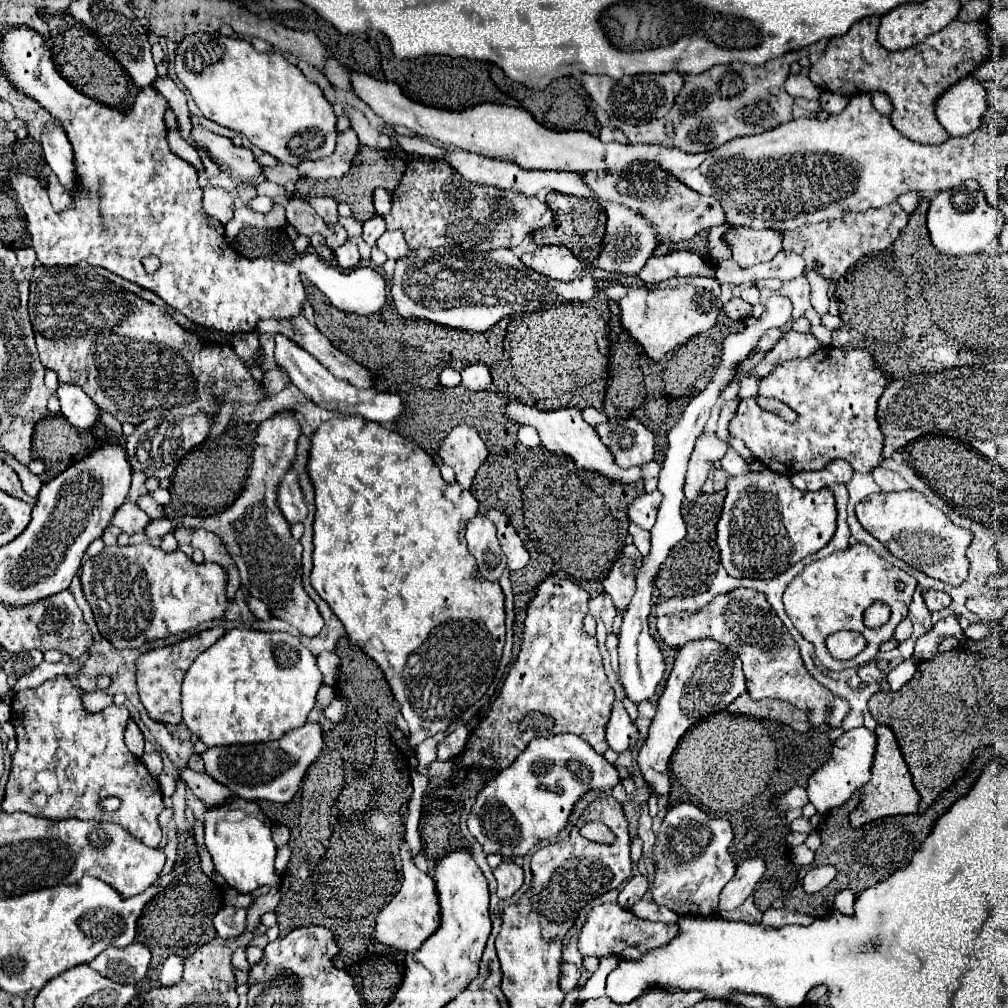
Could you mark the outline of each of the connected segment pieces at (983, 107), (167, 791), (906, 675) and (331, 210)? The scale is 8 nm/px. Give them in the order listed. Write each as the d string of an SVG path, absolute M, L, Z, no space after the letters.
M967 75L955 87L949 87L935 105L935 117L949 127L951 137L975 131L989 109L985 87L973 75Z
M162 772L158 778L159 787L163 796L170 797L176 789L176 778L172 775Z
M905 659L905 661L901 661L895 669L891 669L889 671L889 687L891 687L891 691L895 691L895 689L899 689L903 683L907 683L911 677L913 677L913 673L915 673L915 661L913 659Z
M305 197L305 199L317 213L321 213L321 217L327 225L337 223L339 215L337 215L337 201L335 199L331 199L331 197Z

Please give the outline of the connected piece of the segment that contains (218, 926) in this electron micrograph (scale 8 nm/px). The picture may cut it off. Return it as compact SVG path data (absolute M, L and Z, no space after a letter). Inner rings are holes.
M224 905L213 917L213 927L217 937L235 939L245 933L247 911L231 905Z

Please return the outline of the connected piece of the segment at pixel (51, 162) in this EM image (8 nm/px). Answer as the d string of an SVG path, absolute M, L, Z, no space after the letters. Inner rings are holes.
M55 123L53 127L43 127L41 147L43 147L45 163L59 177L61 185L71 193L75 189L75 179L77 179L73 165L73 149L59 123Z

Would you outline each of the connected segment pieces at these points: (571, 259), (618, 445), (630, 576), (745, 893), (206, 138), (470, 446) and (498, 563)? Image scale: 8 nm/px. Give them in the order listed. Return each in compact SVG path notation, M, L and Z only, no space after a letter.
M539 247L533 253L523 255L521 261L529 269L555 281L573 281L591 273L591 269L583 261L579 261L567 247Z
M609 419L595 431L619 467L641 467L653 459L655 435L637 419Z
M625 545L619 559L611 565L607 577L601 581L603 589L611 595L618 615L623 615L631 597L635 595L635 577L641 567L641 553L633 545Z
M751 857L751 859L741 861L737 865L735 877L721 891L719 911L737 909L755 891L763 873L765 873L765 863L761 857Z
M197 125L197 143L207 155L217 163L219 169L229 173L237 183L251 181L253 177L261 175L261 167L257 165L253 153L245 147L237 147L231 139L215 135L201 125Z
M459 425L439 445L439 455L443 463L453 467L457 483L469 489L475 471L487 457L487 447L471 427Z
M475 515L467 523L467 547L477 559L477 569L483 579L497 581L507 565L507 559L499 547L495 525L485 515Z

